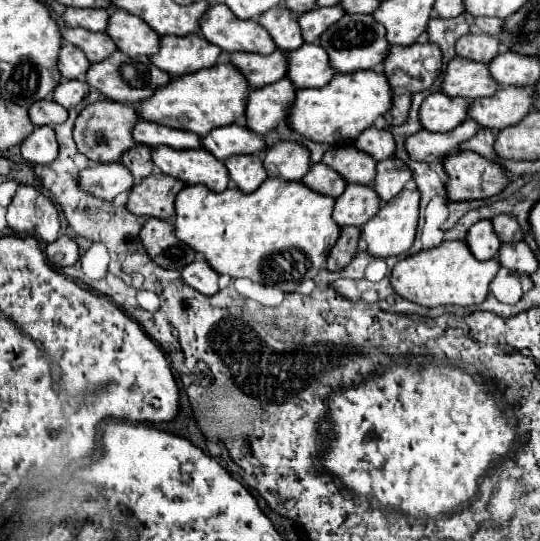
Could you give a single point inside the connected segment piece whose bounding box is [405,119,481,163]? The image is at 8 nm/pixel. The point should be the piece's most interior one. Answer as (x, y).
(427, 146)

